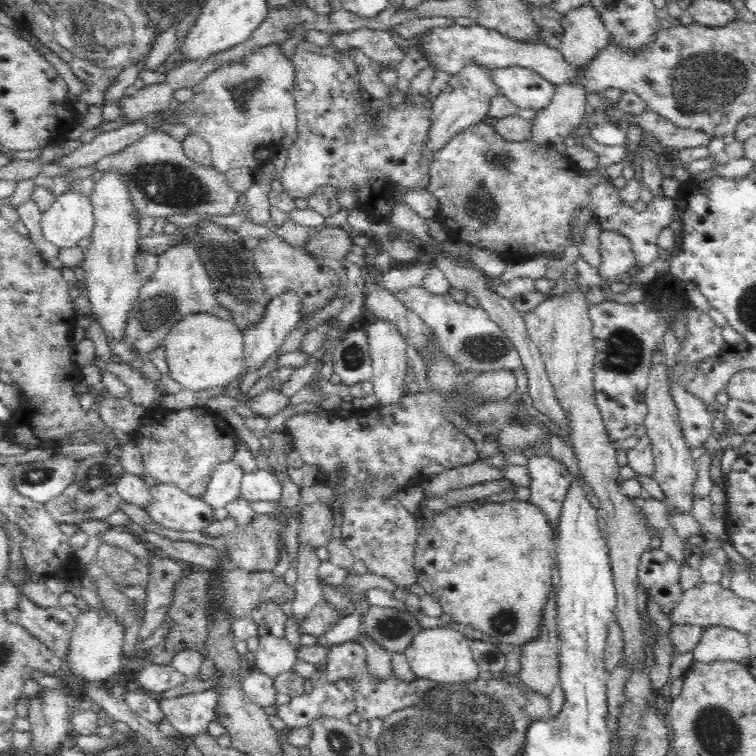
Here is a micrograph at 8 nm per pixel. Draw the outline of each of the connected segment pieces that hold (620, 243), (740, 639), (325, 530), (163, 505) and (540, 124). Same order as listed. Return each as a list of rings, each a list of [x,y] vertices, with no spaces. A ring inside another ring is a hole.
[[[602,230],[600,240],[598,274],[603,280],[614,281],[614,278],[622,276],[635,266],[635,256],[627,238],[609,230]]]
[[[723,626],[703,627],[693,658],[703,663],[714,661],[742,661],[750,654],[749,638],[746,633]]]
[[[314,504],[303,509],[297,530],[297,542],[312,550],[326,547],[332,538],[332,510],[324,504]]]
[[[158,484],[150,488],[150,491],[153,500],[150,502],[148,514],[157,524],[180,532],[202,532],[216,521],[214,508],[200,497],[189,496],[174,484]]]
[[[579,84],[558,85],[552,102],[532,120],[532,139],[540,144],[554,145],[564,142],[578,125],[585,125],[589,114],[585,95]]]

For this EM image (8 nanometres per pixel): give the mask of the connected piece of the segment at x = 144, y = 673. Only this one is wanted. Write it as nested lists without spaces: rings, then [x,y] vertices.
[[[149,664],[133,674],[132,677],[138,680],[138,684],[141,686],[140,690],[151,695],[170,690],[170,688],[192,679],[178,672],[171,664]]]

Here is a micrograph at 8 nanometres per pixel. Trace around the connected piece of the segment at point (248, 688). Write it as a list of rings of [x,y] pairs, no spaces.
[[[256,670],[247,672],[241,680],[241,686],[247,699],[255,705],[260,705],[272,711],[277,706],[277,690],[274,679]]]

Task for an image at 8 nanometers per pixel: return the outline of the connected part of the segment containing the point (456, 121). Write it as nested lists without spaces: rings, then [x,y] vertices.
[[[468,64],[464,70],[453,74],[445,87],[441,90],[440,94],[433,101],[431,127],[428,127],[427,139],[423,140],[422,157],[427,160],[428,165],[432,165],[433,157],[438,150],[444,148],[449,140],[454,136],[458,136],[460,132],[464,132],[466,128],[470,128],[473,124],[478,124],[480,121],[488,120],[488,111],[490,101],[493,96],[500,94],[500,89],[497,84],[492,82],[489,75],[490,70],[483,66],[476,66],[475,64]]]

